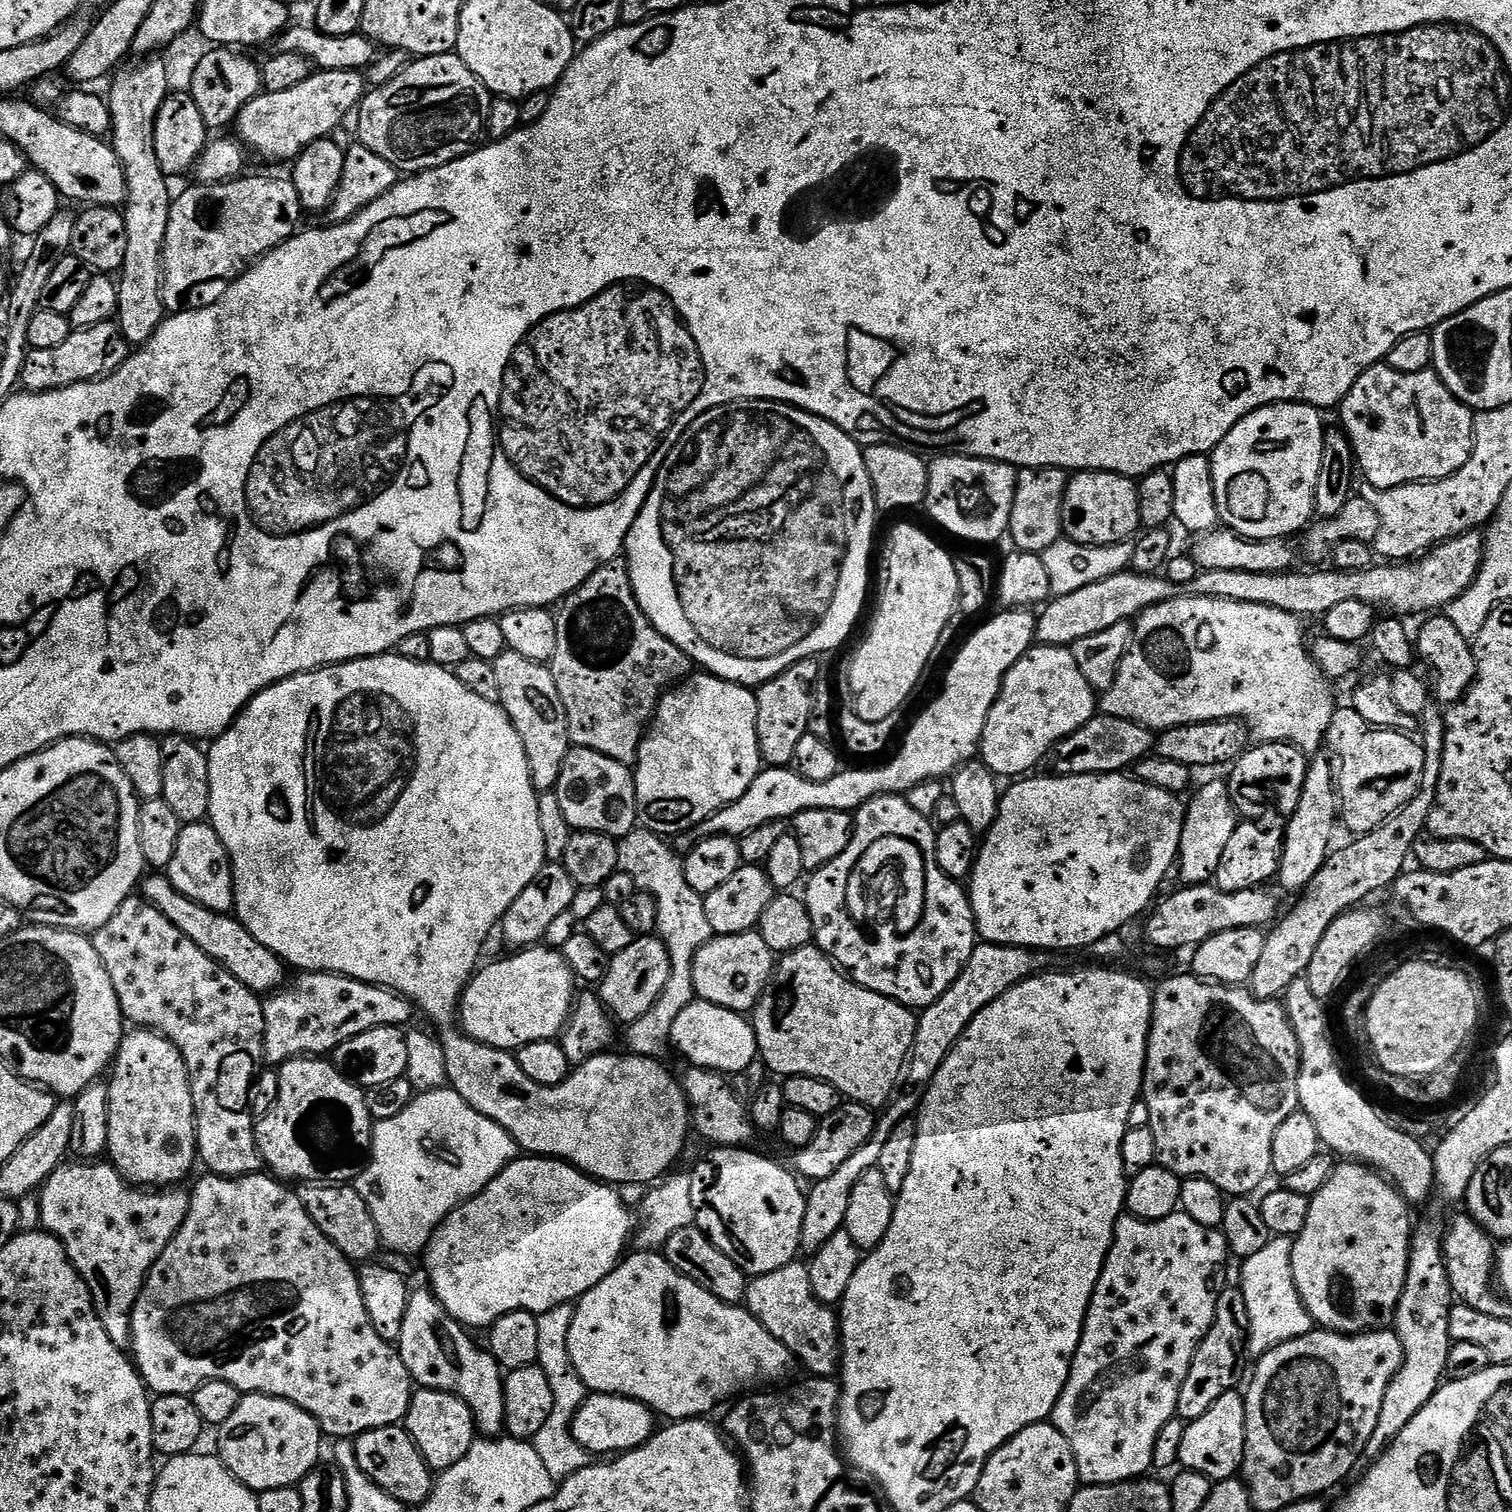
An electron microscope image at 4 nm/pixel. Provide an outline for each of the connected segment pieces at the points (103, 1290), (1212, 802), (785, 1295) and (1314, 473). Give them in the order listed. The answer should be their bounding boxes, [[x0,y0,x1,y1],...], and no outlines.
[[39,1162,189,1349],[1178,780,1238,885],[743,1262,840,1378],[1210,402,1326,540]]

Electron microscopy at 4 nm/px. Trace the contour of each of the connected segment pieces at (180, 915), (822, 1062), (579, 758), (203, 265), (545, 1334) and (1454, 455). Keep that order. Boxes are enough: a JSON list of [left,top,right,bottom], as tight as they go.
[[138,874,286,994],[750,943,917,1110],[554,747,637,838],[164,174,302,314],[531,1303,590,1482],[1339,362,1474,490]]

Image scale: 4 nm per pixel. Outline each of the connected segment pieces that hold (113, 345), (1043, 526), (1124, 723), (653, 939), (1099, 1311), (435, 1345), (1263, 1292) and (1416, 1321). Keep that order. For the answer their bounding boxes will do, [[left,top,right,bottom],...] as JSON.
[[20,319,130,392],[1007,468,1069,554],[1046,714,1153,776],[598,935,670,1026],[1050,1210,1230,1485],[398,1287,505,1438],[1238,1236,1313,1356],[1362,1220,1454,1465]]

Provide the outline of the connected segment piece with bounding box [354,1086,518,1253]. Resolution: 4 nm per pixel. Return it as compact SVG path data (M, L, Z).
M445 1086L438 1090L430 1090L429 1092L421 1092L413 1095L410 1106L406 1106L406 1110L402 1110L402 1114L398 1114L394 1118L375 1121L372 1130L372 1150L368 1158L368 1164L364 1167L364 1173L354 1181L354 1187L362 1194L366 1206L370 1206L370 1214L374 1214L374 1226L378 1226L380 1243L385 1249L389 1248L392 1252L423 1253L425 1249L427 1249L433 1234L436 1232L436 1229L439 1228L441 1222L443 1222L458 1205L465 1204L467 1200L474 1198L480 1193L507 1164L517 1159L517 1156L518 1149L514 1138L510 1138L510 1134L506 1134L506 1130L502 1130L502 1126L498 1126L498 1122L486 1118L486 1114L478 1114L478 1110L474 1110L474 1106L470 1106L466 1102L466 1098L462 1098L462 1094L455 1092L451 1086Z

